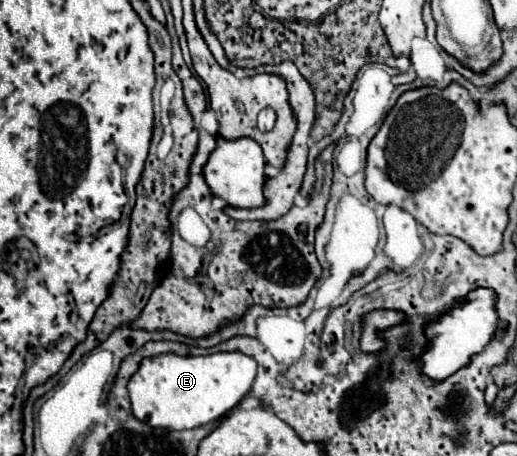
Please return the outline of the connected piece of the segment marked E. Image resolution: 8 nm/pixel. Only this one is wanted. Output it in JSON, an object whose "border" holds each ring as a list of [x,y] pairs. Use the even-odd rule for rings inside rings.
{"border":[[[173,353],[147,357],[141,361],[139,371],[131,377],[127,389],[131,395],[131,409],[139,421],[147,421],[151,427],[163,429],[193,429],[227,415],[250,390],[257,371],[253,357],[243,353],[213,353],[207,357],[179,357]]]}

